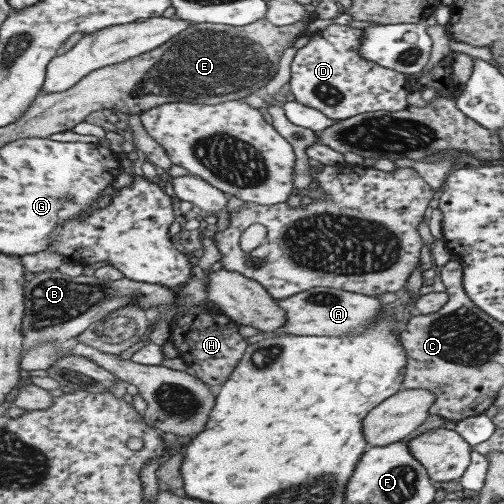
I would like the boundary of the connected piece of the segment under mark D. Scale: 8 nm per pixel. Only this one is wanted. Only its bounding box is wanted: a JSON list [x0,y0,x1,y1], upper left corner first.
[288,24,409,122]

